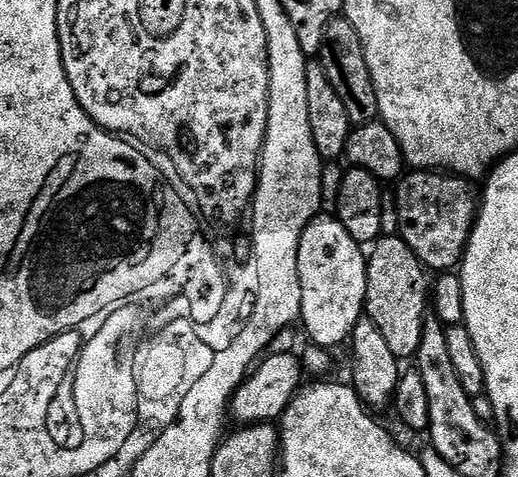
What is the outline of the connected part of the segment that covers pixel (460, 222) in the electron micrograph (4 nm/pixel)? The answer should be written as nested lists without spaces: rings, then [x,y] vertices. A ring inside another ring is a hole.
[[[416,169],[405,174],[399,180],[400,188],[396,191],[396,219],[400,222],[399,238],[410,245],[410,249],[425,268],[432,273],[448,273],[459,268],[464,251],[468,247],[468,239],[472,235],[472,226],[476,223],[478,214],[478,195],[472,192],[467,178],[457,177],[452,173],[437,173],[432,169]]]

